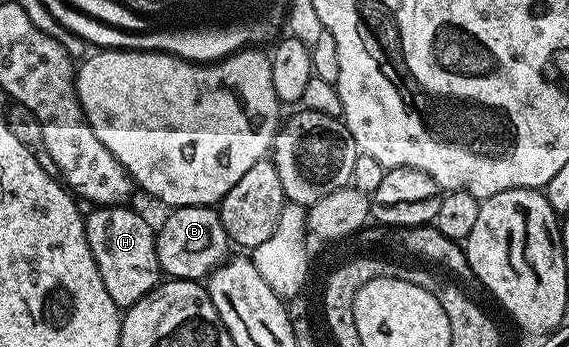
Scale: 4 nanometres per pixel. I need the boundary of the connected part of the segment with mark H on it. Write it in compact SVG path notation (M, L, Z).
M127 205L96 206L92 211L95 212L85 219L89 249L97 261L101 281L105 281L105 289L109 289L109 297L113 297L119 308L126 309L141 301L141 297L161 282L161 268L155 248L156 228L150 227L145 216L130 211Z

